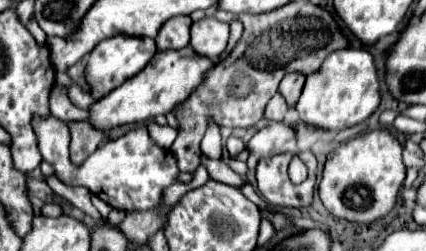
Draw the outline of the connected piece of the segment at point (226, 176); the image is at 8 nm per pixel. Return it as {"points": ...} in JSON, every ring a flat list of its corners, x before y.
{"points":[[200,156,200,164,208,170,208,174,210,174,210,178,212,180,218,180,218,182,224,182,224,184,230,184,230,186,240,186,244,180,230,168,230,166,226,166,222,160,210,160,208,156]]}

